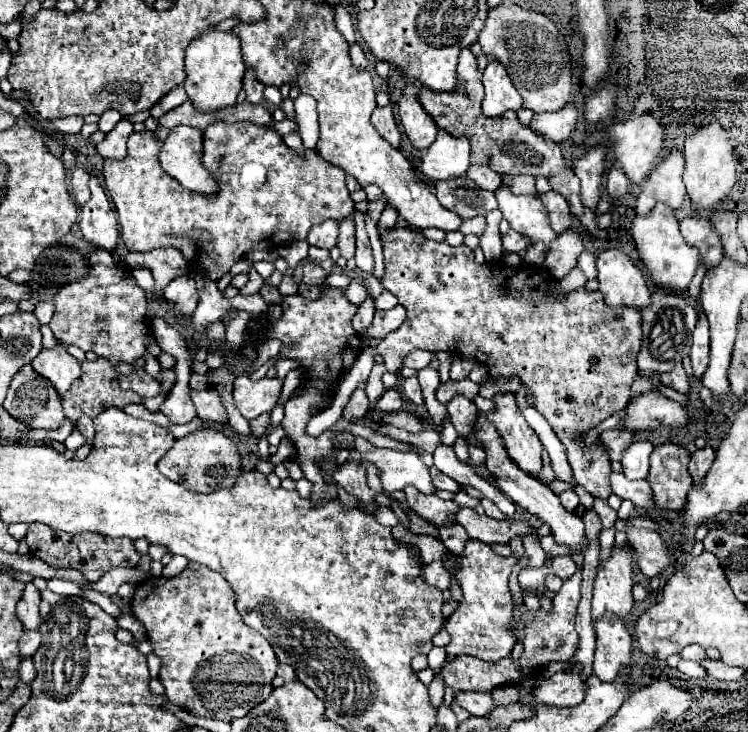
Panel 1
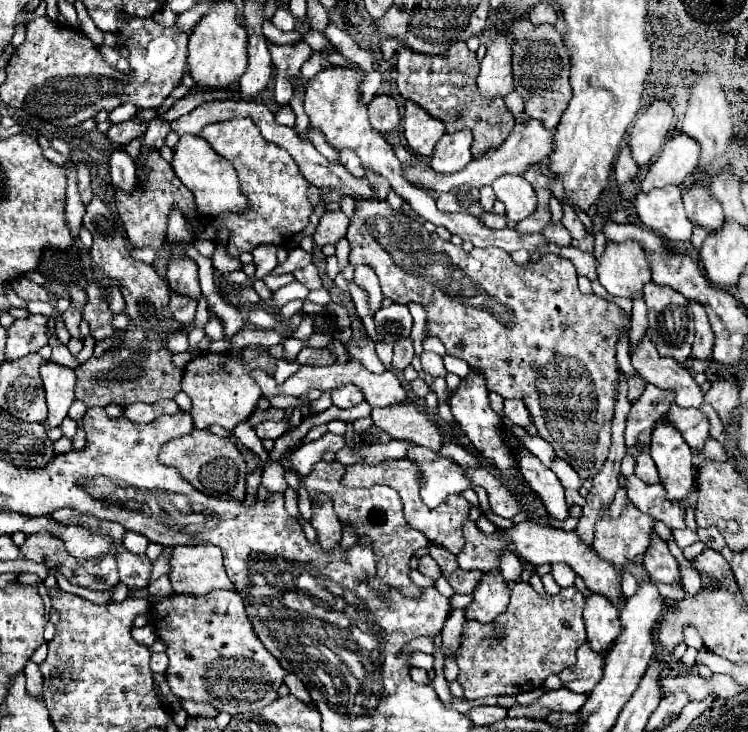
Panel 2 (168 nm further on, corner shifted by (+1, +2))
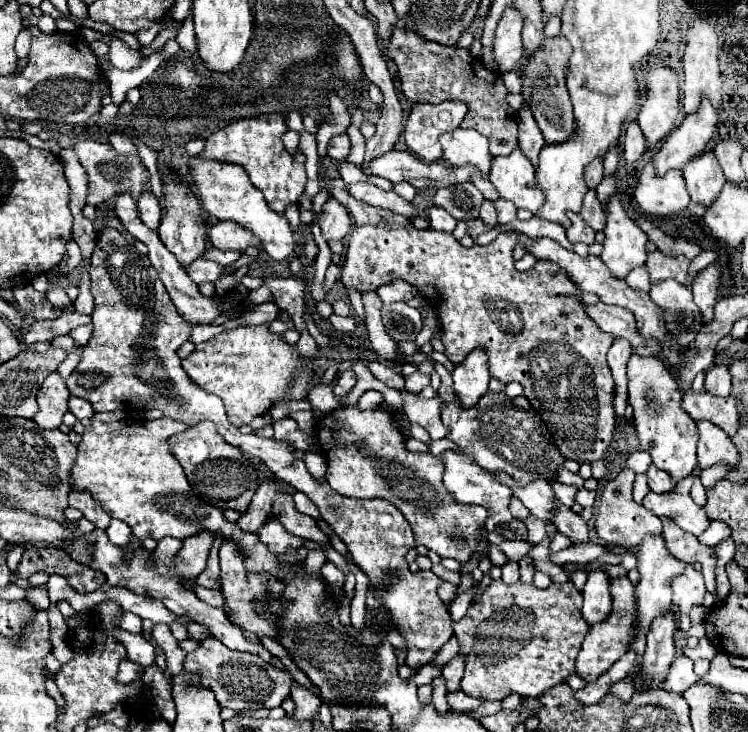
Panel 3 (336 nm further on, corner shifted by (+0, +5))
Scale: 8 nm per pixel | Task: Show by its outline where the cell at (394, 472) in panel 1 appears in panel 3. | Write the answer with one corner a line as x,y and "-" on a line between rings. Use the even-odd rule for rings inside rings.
445,451
443,453
443,463
445,463
445,475
443,475
443,483
447,487
447,491
461,503
473,503
473,505
481,505
489,511
489,519
485,523
487,531
495,531
499,525
509,523
511,521
511,511
509,511
509,501
513,497
513,491
499,483
497,479
493,479
489,475
489,471
481,469
473,457
455,453
455,451

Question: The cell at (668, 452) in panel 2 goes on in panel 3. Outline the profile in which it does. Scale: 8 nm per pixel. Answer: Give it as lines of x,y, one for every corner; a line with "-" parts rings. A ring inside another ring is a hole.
633,353
627,363
627,403
633,407
633,423
637,439
645,451
653,457
653,465
671,473
675,481
691,475
697,465
697,425
681,407
683,393
669,371
669,367
657,357
643,357

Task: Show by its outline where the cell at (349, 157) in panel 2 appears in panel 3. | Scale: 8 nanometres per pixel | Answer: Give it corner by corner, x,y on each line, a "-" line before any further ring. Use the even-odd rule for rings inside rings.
341,133
341,135
335,135
331,141
329,141
329,145
327,145
327,155
331,157
331,159
345,159
347,157
347,153
349,153
349,137
345,135
345,133

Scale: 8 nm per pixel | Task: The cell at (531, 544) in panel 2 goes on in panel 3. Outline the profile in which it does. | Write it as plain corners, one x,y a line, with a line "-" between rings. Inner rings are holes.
629,577
611,579
613,609
605,621
591,625
589,633
583,639
583,647
577,655
577,675
583,681
595,681
605,669
609,669
621,655
629,651
629,637
633,637
633,617
637,617
637,609
633,605
633,589
635,585
629,581

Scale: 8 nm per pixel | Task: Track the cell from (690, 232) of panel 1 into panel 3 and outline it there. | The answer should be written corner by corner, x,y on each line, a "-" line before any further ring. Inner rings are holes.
707,151
701,157
689,161
683,169
683,175
687,181
691,201
703,203
705,207
717,199
717,195
725,185
725,175
713,151

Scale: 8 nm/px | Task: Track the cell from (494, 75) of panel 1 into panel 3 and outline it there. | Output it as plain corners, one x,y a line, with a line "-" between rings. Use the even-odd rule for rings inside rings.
511,5
505,9
497,31
495,31
495,61
499,65
499,73
513,71
513,67
521,61
523,57
523,47
521,47
521,29
523,29
523,17
521,13

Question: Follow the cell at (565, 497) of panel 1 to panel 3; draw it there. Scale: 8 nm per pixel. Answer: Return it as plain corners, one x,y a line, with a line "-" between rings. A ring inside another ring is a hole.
579,489
577,495
575,495
575,503
579,503
581,507
591,507
595,503
595,491
589,491
589,489

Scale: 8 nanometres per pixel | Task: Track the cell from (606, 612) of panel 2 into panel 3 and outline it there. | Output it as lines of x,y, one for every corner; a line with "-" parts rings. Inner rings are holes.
605,569
589,571
587,583
581,591
581,595
583,595
583,609
581,611
583,611
583,619
589,625
605,621
611,611
609,581
611,581
611,577
607,575

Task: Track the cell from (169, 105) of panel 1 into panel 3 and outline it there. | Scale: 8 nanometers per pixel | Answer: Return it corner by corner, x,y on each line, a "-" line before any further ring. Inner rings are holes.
143,193
141,199
137,201
137,207
139,207
139,217
141,217
141,221
145,221
145,225
149,225
149,229
157,231
159,221
161,221
159,201
157,201
151,193

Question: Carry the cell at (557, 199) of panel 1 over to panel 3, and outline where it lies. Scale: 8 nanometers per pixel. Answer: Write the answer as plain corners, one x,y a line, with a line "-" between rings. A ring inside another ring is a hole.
571,213
571,227
567,229
567,239
571,243
585,243
591,245
595,241
595,231
591,227
587,227
587,223
583,221
583,217
579,213

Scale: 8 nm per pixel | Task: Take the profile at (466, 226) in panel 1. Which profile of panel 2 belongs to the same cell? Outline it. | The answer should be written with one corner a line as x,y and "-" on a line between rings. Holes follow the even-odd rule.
482,214
482,216
480,216
480,222
482,222
486,228
500,230
500,228
506,226
506,216
498,216
498,214

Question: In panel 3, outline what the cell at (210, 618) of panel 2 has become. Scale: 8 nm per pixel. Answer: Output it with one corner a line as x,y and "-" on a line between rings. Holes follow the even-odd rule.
217,639
201,641
201,647
187,655
185,669
197,671
201,675
201,685
213,689
219,705
233,711
281,707
281,703
291,697
293,691
293,681
285,671
261,661
257,655
231,651

